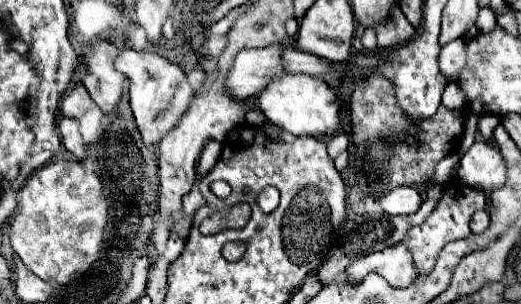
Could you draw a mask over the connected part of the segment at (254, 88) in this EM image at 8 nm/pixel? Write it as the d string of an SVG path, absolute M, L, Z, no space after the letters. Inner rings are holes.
M276 44L260 50L242 50L228 72L228 92L234 98L244 100L266 88L274 76L284 76L286 70L282 64L282 48L282 44Z

